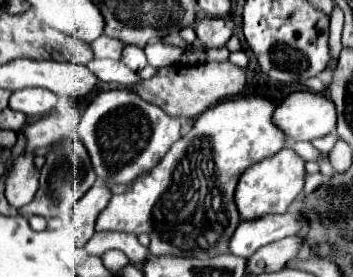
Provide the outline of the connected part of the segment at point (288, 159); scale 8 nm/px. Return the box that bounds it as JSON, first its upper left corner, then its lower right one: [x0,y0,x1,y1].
[236,148,306,220]

